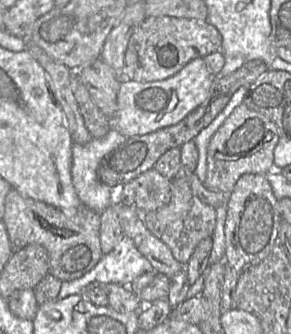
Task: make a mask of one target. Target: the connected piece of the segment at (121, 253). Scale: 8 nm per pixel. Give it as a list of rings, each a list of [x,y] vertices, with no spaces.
[[[123,235],[117,245],[103,255],[90,271],[76,279],[62,282],[54,300],[79,294],[85,286],[92,283],[129,286],[139,275],[152,271],[150,262],[138,251],[132,239]]]

